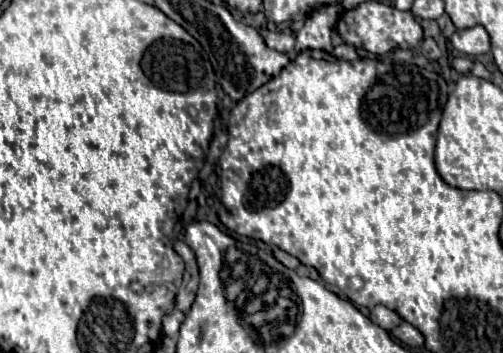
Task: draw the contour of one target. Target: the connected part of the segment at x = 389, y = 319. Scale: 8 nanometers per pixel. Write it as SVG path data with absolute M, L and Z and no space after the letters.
M376 306L376 308L372 308L372 310L370 310L370 320L376 322L380 328L384 328L384 330L388 330L388 332L392 332L392 330L402 322L402 318L400 318L394 310L390 310L390 308L386 308L386 306Z

